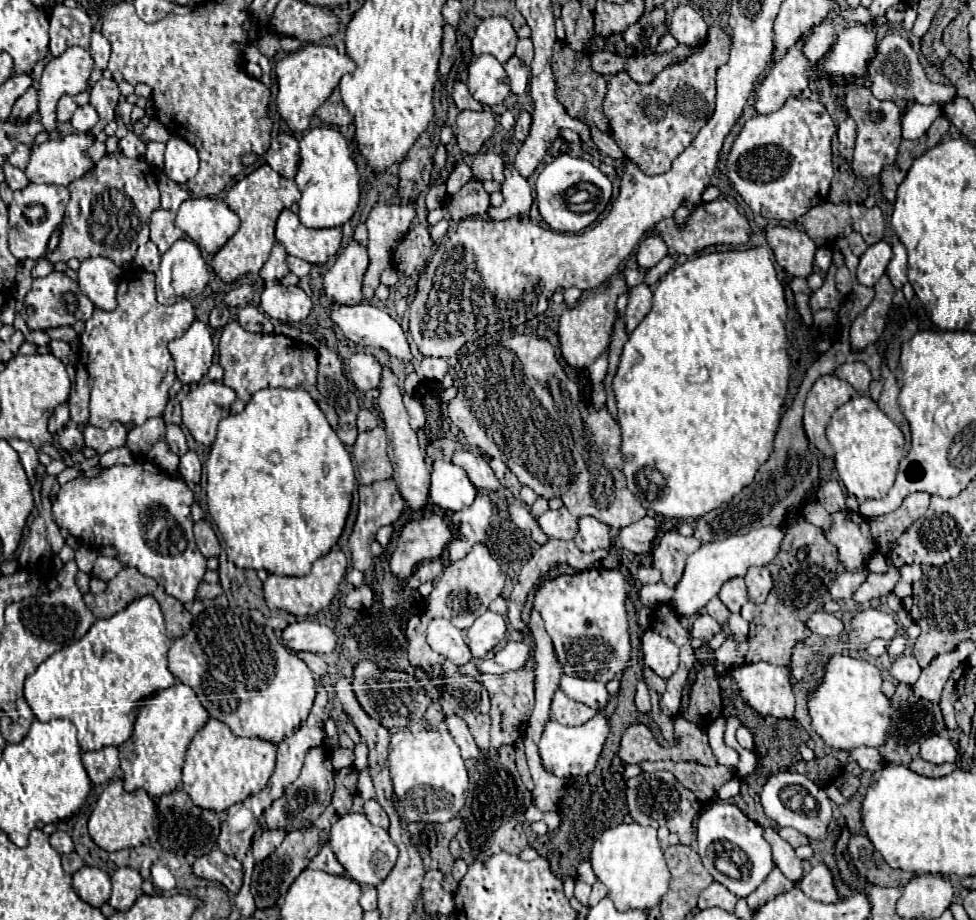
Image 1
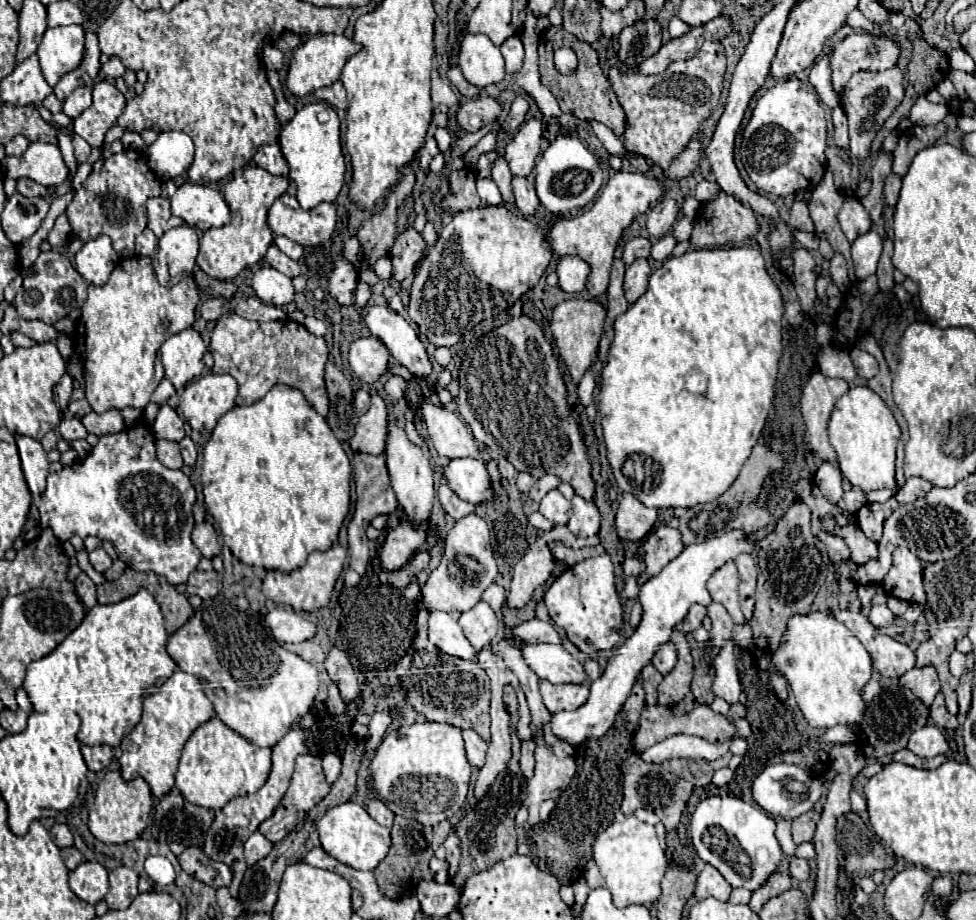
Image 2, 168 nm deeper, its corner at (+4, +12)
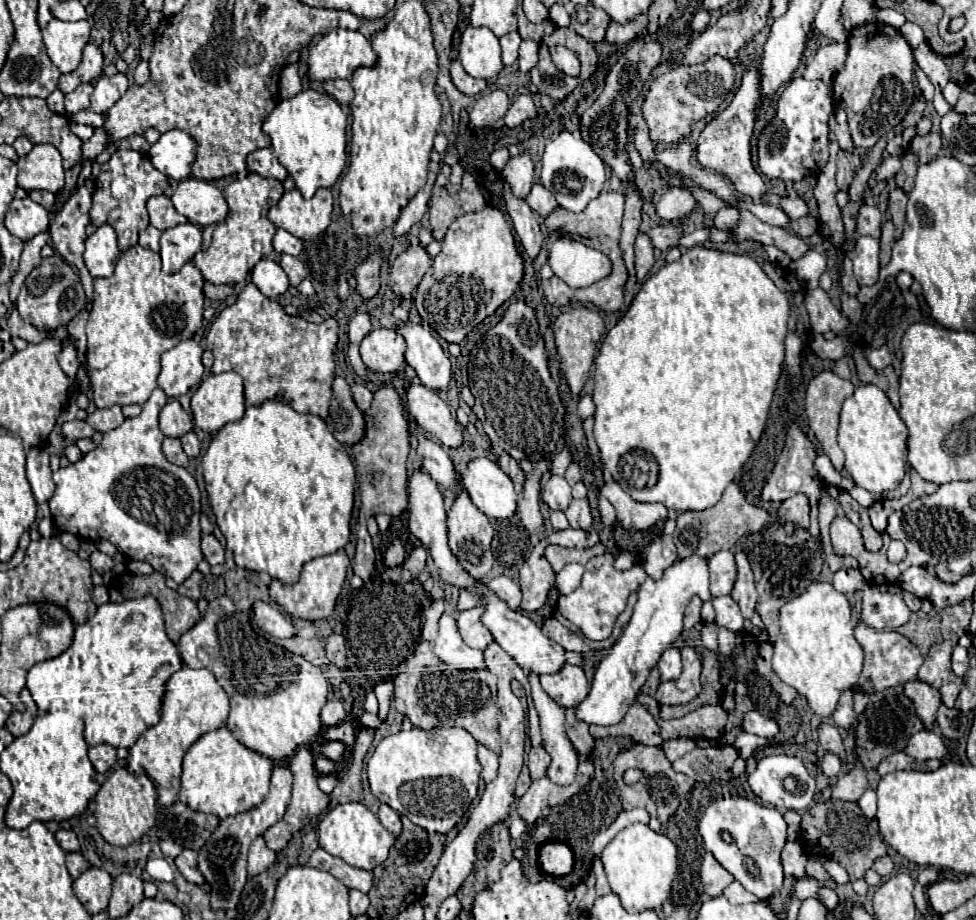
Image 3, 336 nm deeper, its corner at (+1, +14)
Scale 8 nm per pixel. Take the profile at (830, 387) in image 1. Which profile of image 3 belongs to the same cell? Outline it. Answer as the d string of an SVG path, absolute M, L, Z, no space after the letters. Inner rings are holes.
M821 371L819 375L815 375L809 385L807 385L807 395L805 395L805 411L809 417L809 427L815 433L815 439L821 443L823 453L831 459L831 463L835 465L837 471L843 469L843 451L837 445L837 425L839 425L839 411L841 405L847 397L851 397L855 391L853 383L847 379L837 377L833 371Z

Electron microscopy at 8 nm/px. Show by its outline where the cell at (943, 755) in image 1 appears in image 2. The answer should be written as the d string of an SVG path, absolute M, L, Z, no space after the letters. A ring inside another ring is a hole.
M926 725L920 731L914 731L908 739L908 749L924 759L942 755L948 751L948 743L944 739L944 733L934 727L934 725Z

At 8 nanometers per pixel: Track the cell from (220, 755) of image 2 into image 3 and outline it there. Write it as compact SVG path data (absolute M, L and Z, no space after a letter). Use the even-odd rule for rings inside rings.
M219 727L215 731L203 733L187 749L183 757L179 801L195 811L211 813L219 819L225 819L229 815L247 811L265 799L269 791L271 771L273 761L269 757L263 757L257 751L247 749L233 737L233 733L227 727Z

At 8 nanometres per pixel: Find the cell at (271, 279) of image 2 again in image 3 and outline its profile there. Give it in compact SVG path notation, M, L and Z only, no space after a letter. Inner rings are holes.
M263 257L253 267L251 281L269 299L277 299L279 295L283 295L289 289L289 279L287 279L285 271L281 269L281 265L273 259L267 259L267 257Z

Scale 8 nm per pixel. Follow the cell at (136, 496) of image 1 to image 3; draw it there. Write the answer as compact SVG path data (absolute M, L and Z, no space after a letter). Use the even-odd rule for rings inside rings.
M155 389L139 417L125 419L77 463L55 471L55 493L49 507L59 531L91 541L107 539L127 559L147 561L155 571L183 583L203 559L199 547L201 493L193 475L169 463L161 453L159 413L167 401L167 395Z

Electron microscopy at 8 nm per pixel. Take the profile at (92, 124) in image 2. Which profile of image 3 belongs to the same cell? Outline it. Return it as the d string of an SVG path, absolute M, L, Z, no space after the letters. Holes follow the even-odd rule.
M117 73L113 77L99 77L95 83L95 93L91 97L91 111L93 113L105 113L107 109L111 109L111 105L115 105L127 91L127 77Z

